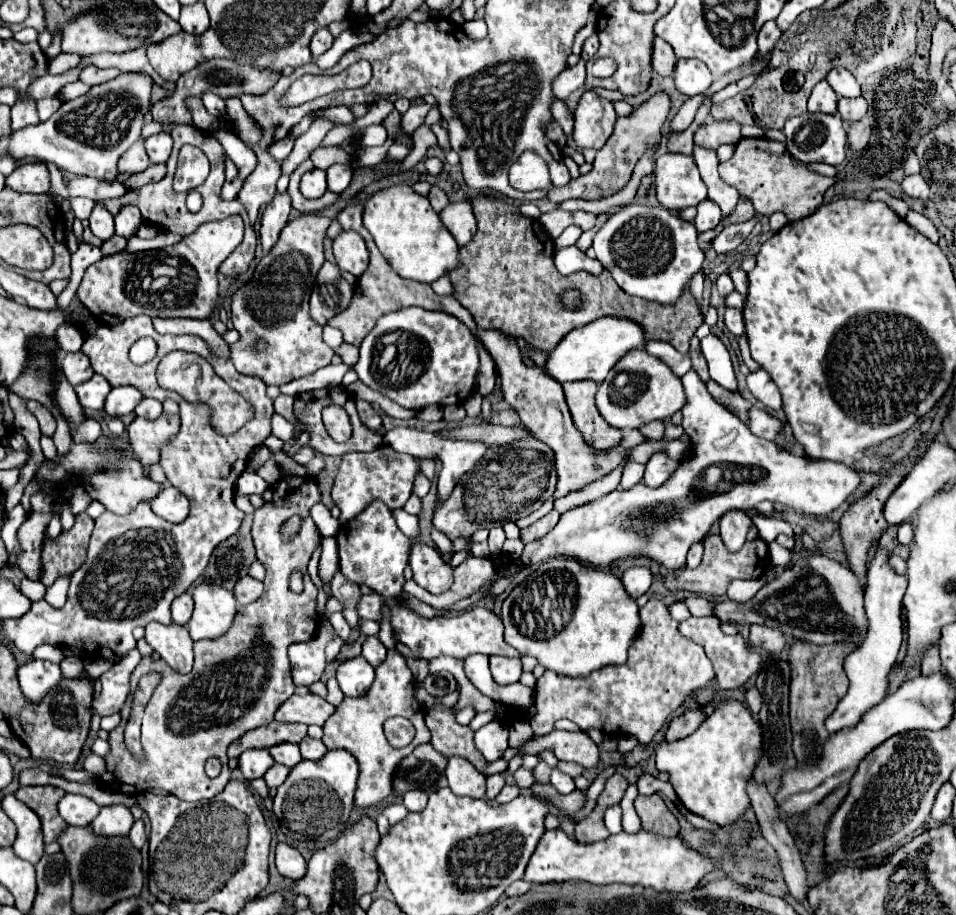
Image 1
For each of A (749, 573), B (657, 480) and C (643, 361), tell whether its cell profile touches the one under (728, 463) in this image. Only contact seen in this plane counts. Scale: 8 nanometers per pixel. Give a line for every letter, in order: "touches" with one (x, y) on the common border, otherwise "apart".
A: touches (677, 570)
B: touches (660, 485)
C: touches (684, 393)

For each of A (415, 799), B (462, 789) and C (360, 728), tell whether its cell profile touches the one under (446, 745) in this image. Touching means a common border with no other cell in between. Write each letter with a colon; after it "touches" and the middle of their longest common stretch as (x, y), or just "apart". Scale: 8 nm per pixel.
A: apart
B: touches (468, 761)
C: touches (426, 725)

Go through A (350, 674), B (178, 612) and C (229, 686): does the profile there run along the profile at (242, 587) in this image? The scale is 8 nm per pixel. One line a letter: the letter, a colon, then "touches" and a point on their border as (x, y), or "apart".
A: apart
B: apart
C: touches (256, 599)

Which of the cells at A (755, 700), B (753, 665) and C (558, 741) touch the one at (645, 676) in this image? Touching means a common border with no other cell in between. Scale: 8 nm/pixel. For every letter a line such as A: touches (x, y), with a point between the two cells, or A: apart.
A: apart
B: touches (696, 643)
C: touches (543, 735)

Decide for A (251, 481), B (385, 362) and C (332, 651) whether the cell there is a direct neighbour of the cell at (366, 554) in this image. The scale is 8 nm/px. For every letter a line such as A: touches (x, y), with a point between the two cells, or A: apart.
A: apart
B: apart
C: apart

